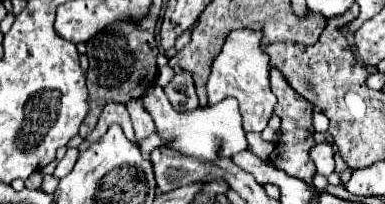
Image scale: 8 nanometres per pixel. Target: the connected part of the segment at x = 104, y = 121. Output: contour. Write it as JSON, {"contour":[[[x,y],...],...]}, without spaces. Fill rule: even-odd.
{"contour":[[[107,103],[107,105],[105,105],[105,109],[103,109],[103,113],[101,113],[101,117],[99,117],[99,123],[97,123],[97,127],[93,129],[93,133],[87,137],[87,141],[91,141],[91,143],[97,141],[101,135],[105,135],[105,131],[107,131],[109,125],[113,125],[113,123],[117,123],[123,127],[127,139],[135,141],[135,139],[133,139],[133,127],[131,127],[129,113],[122,103]]]}

